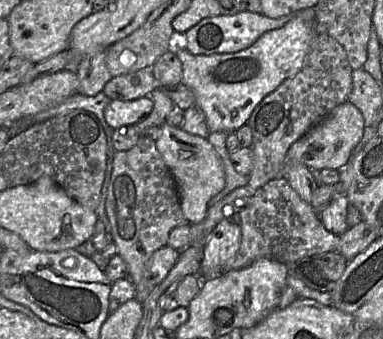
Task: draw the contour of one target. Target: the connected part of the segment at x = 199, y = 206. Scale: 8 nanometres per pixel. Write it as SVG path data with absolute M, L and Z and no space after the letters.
M166 123L162 124L161 131L156 147L173 175L184 217L191 225L201 223L207 216L209 200L225 186L222 160L206 138Z

